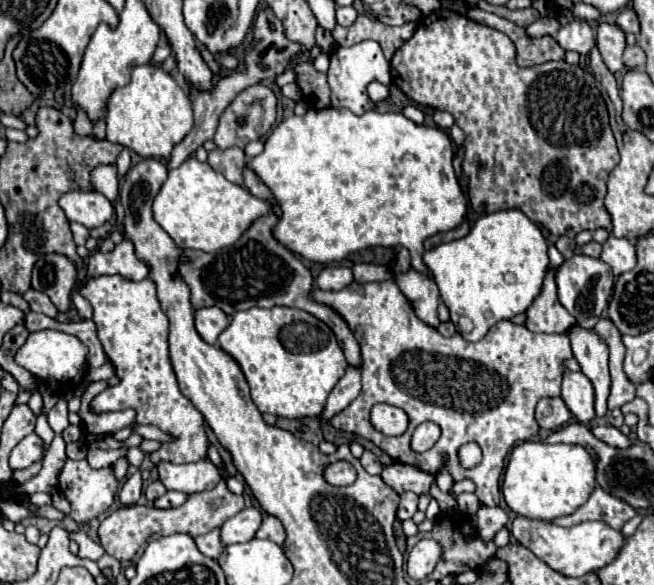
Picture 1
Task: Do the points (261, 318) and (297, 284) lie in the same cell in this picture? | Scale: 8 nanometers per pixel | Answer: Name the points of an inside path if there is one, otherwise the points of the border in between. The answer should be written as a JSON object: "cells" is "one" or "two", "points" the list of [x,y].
{"cells":"two","points":[[230,318],[237,314],[237,311],[244,311],[251,309],[251,307],[271,308],[285,306],[308,311],[308,314],[314,315],[331,328]]}

